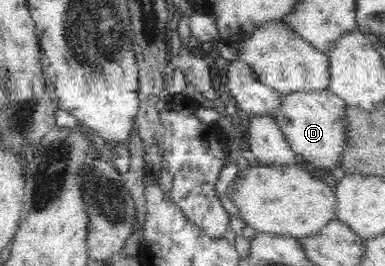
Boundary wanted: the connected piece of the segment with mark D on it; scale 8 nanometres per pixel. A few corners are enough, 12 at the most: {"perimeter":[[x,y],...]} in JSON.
{"perimeter":[[329,89],[283,95],[276,124],[317,168],[350,148],[347,101]]}

